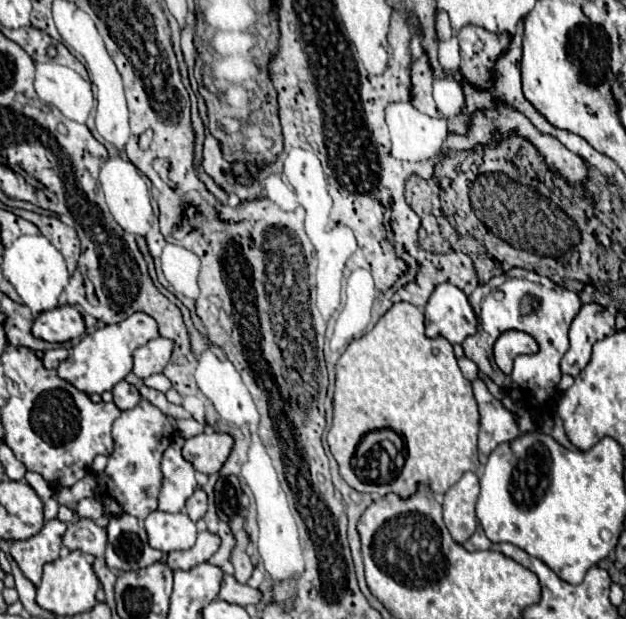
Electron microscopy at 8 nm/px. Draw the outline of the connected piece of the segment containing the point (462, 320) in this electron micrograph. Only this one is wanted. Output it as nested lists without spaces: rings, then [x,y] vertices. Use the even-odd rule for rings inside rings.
[[[439,284],[425,306],[427,338],[447,338],[461,344],[477,332],[477,318],[467,296],[453,284]]]

